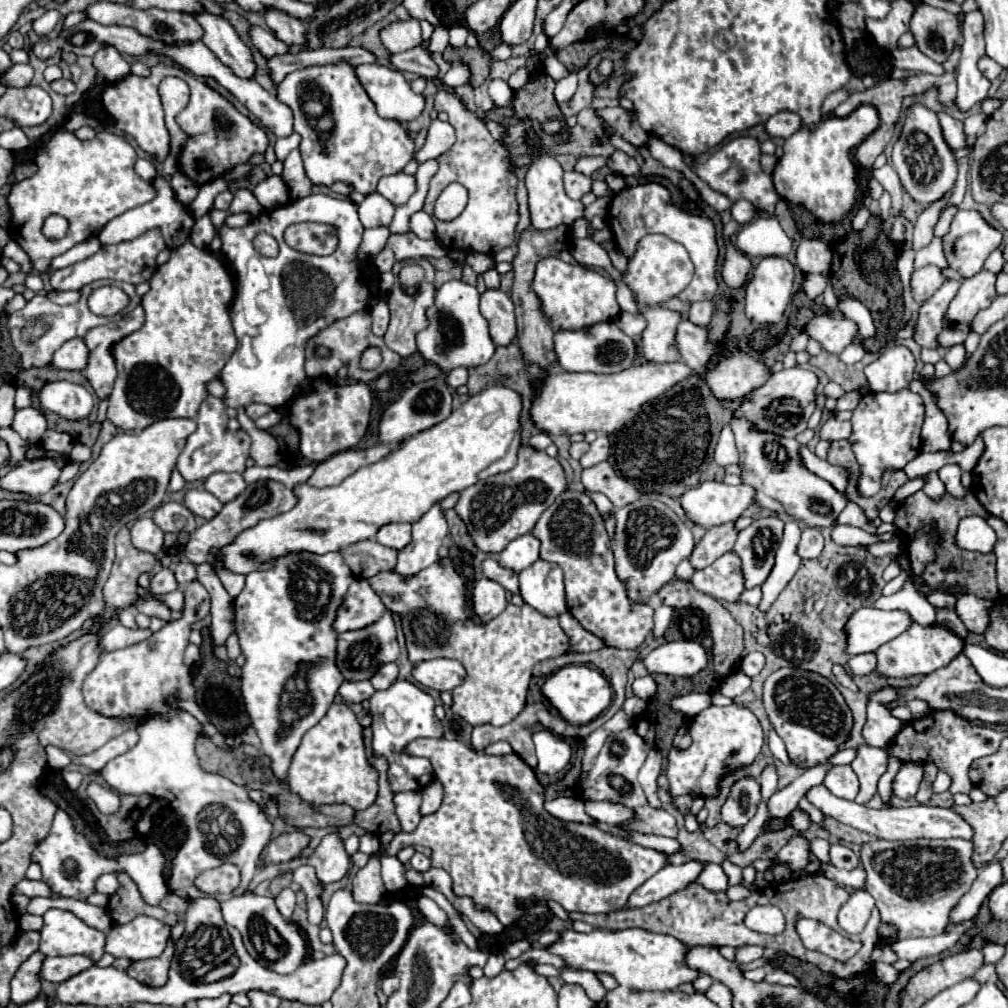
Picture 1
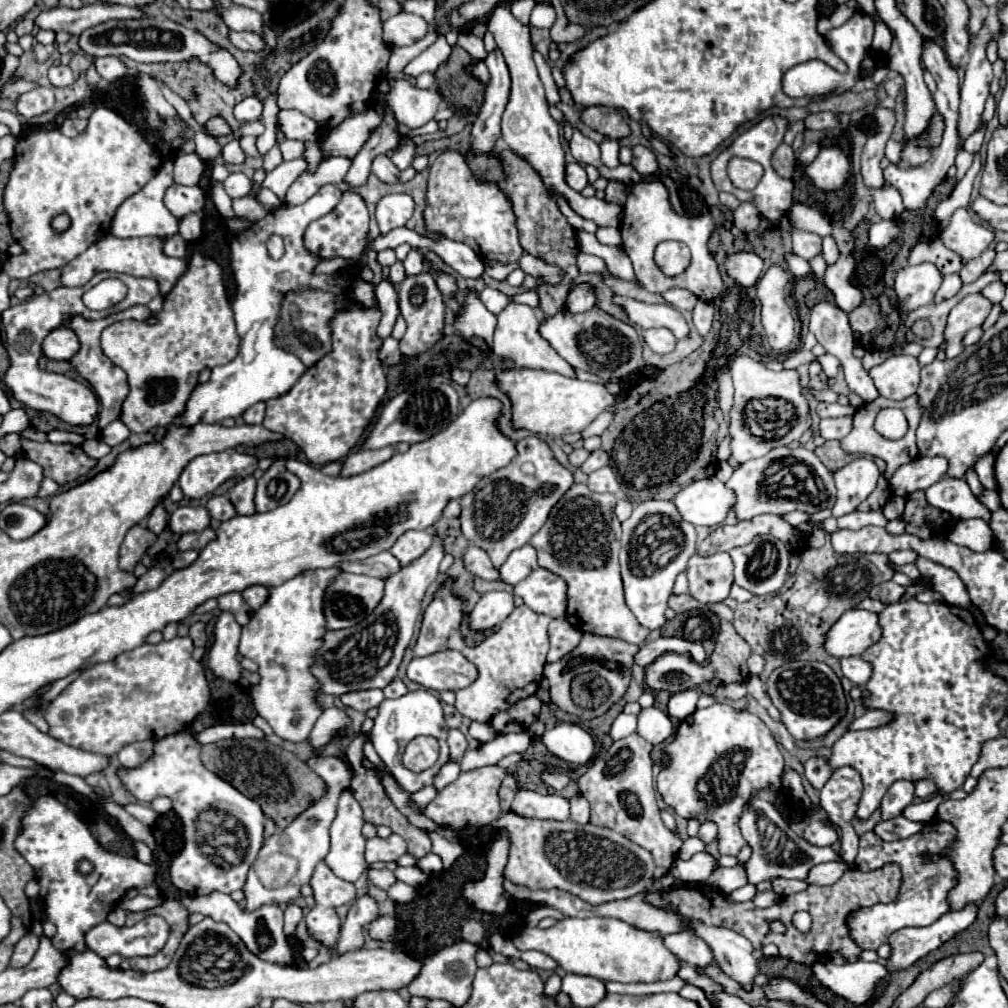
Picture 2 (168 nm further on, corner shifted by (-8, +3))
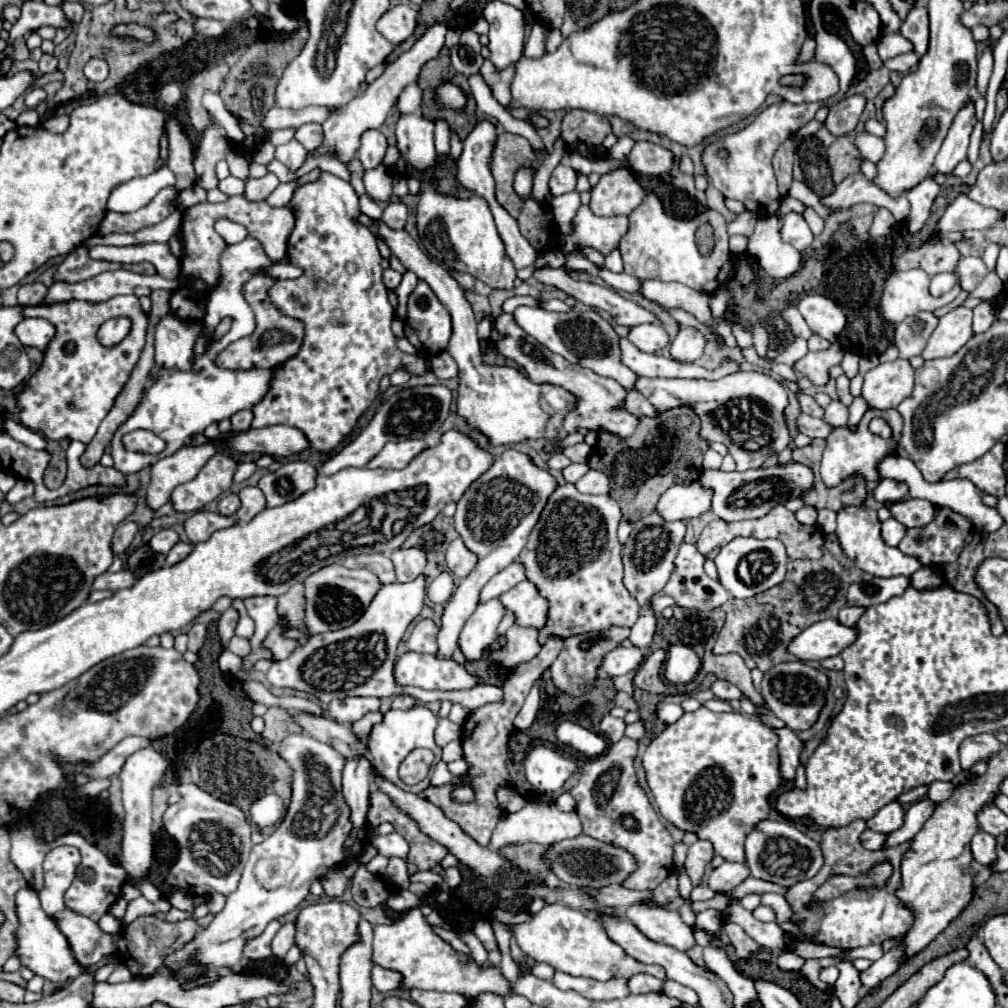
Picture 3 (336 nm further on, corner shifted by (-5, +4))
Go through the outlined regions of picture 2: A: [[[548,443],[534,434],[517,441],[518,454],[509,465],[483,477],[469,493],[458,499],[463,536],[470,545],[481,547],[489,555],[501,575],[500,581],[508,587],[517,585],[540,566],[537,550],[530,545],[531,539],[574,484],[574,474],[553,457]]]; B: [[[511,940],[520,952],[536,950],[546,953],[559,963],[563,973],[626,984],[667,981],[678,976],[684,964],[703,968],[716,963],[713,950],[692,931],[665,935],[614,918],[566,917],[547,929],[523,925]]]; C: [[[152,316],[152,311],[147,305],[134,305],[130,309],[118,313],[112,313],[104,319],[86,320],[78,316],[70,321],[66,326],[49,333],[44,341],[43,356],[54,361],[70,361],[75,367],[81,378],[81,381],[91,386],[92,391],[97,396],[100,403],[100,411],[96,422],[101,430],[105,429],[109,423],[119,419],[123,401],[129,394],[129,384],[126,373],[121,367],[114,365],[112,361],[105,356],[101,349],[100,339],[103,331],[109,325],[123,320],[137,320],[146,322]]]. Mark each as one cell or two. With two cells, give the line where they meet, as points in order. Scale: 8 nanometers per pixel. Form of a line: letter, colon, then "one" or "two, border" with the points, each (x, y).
A: two, border (529, 543), (526, 542), (515, 548), (498, 569)
B: two, border (666, 935), (663, 938), (664, 944), (684, 963)
C: two, border (65, 326), (68, 326), (77, 335), (79, 341), (78, 350), (70, 360)

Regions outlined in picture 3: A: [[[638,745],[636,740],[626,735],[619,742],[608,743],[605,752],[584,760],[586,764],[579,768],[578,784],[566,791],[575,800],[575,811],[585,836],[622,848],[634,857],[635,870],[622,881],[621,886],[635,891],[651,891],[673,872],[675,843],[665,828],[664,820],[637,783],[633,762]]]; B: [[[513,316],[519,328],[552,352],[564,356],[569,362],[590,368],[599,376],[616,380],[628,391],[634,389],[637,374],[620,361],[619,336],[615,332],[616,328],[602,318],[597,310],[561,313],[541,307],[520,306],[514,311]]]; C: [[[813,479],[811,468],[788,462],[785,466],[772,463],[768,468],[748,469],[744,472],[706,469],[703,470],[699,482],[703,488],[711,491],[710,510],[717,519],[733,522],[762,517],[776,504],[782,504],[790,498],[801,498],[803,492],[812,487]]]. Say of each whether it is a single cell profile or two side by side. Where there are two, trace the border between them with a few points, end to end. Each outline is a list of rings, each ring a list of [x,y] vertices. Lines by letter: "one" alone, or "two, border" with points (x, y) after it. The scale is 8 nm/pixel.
A: one
B: one
C: one

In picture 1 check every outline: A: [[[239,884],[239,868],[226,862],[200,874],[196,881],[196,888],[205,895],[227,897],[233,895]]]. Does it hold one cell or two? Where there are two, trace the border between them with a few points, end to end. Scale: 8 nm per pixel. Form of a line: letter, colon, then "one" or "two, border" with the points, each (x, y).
A: one

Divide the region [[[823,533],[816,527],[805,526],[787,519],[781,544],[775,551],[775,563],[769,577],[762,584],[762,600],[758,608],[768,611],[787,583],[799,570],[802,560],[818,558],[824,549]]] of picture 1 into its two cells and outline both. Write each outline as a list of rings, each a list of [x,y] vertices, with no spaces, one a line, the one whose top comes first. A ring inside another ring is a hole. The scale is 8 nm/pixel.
[[[794,519],[785,520],[781,544],[778,544],[775,551],[773,570],[769,573],[765,583],[760,586],[762,600],[758,604],[758,608],[762,611],[768,611],[768,608],[779,597],[780,592],[787,587],[787,583],[791,581],[801,566],[802,558],[798,556],[801,533],[800,522],[794,521]]]
[[[803,527],[798,545],[798,556],[801,556],[802,560],[818,558],[824,549],[823,539],[823,533],[820,529]]]

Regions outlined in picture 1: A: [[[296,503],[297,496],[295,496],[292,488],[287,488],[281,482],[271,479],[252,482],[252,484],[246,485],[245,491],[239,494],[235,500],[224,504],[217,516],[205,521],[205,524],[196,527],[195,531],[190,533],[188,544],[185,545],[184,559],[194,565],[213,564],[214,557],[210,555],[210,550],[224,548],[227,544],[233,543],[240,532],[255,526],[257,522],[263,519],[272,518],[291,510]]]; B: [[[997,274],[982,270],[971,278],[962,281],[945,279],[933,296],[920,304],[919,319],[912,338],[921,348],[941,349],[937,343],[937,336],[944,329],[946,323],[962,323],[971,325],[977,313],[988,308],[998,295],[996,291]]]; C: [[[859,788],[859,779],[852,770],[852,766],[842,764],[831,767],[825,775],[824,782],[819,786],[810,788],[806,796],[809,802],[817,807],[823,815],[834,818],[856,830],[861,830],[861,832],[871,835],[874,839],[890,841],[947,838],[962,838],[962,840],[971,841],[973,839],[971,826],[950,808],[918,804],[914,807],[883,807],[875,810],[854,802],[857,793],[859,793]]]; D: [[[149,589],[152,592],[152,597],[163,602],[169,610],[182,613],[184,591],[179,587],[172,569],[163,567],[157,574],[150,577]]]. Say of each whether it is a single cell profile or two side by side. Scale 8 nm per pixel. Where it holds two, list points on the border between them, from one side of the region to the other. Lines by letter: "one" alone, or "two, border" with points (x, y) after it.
A: one
B: two, border (960, 281), (958, 289), (944, 313), (946, 322)
C: two, border (823, 783), (838, 797), (853, 801)
D: two, border (179, 588), (166, 593), (152, 593)

